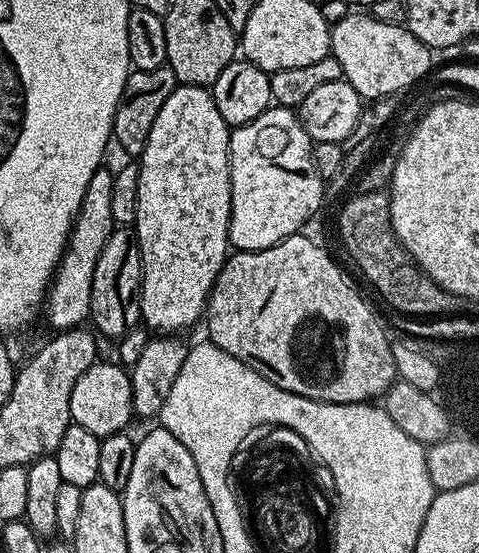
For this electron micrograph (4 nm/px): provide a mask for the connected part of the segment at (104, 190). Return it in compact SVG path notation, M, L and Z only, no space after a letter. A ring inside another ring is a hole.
M102 165L91 177L87 189L83 192L83 201L79 205L79 213L73 222L69 240L65 243L65 251L53 270L53 280L45 293L43 319L53 326L54 332L70 331L72 327L82 326L89 319L91 309L91 281L95 281L95 265L99 265L99 253L103 253L103 245L115 230L111 217L111 185L114 172Z

